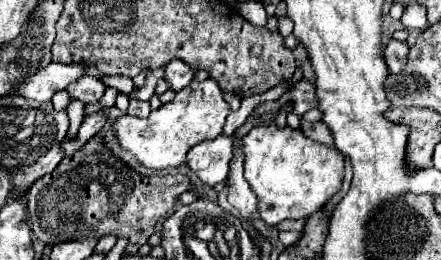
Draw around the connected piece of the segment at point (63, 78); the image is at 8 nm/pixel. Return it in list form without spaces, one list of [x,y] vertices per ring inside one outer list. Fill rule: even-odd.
[[[52,62],[48,64],[48,68],[36,72],[36,76],[28,76],[24,84],[18,84],[18,94],[36,102],[48,102],[58,90],[66,90],[68,84],[86,76],[88,68],[90,64],[86,62],[72,62],[72,64]]]

